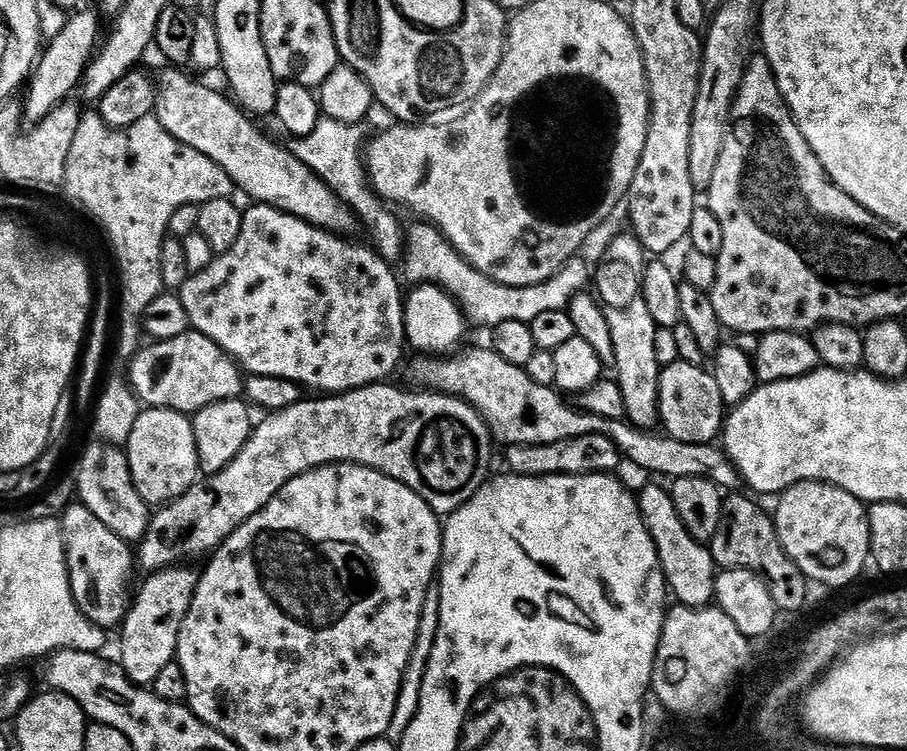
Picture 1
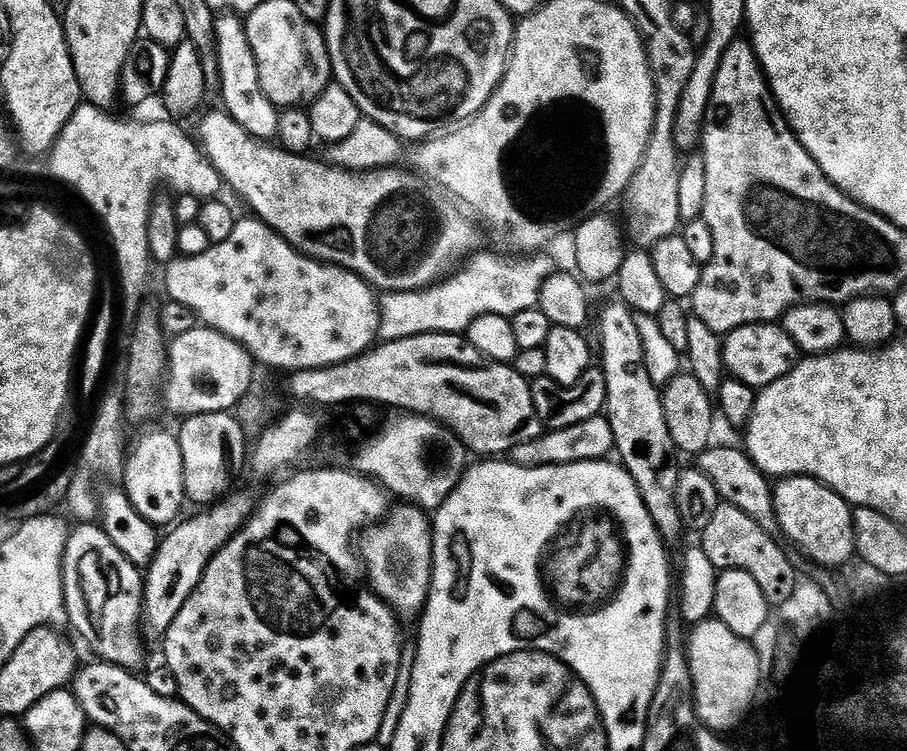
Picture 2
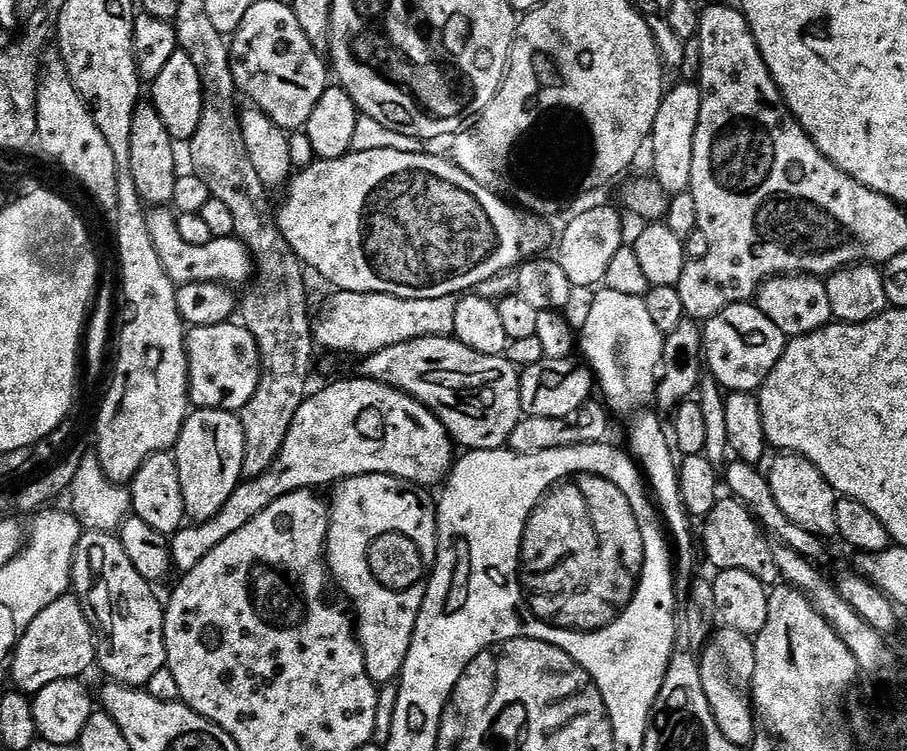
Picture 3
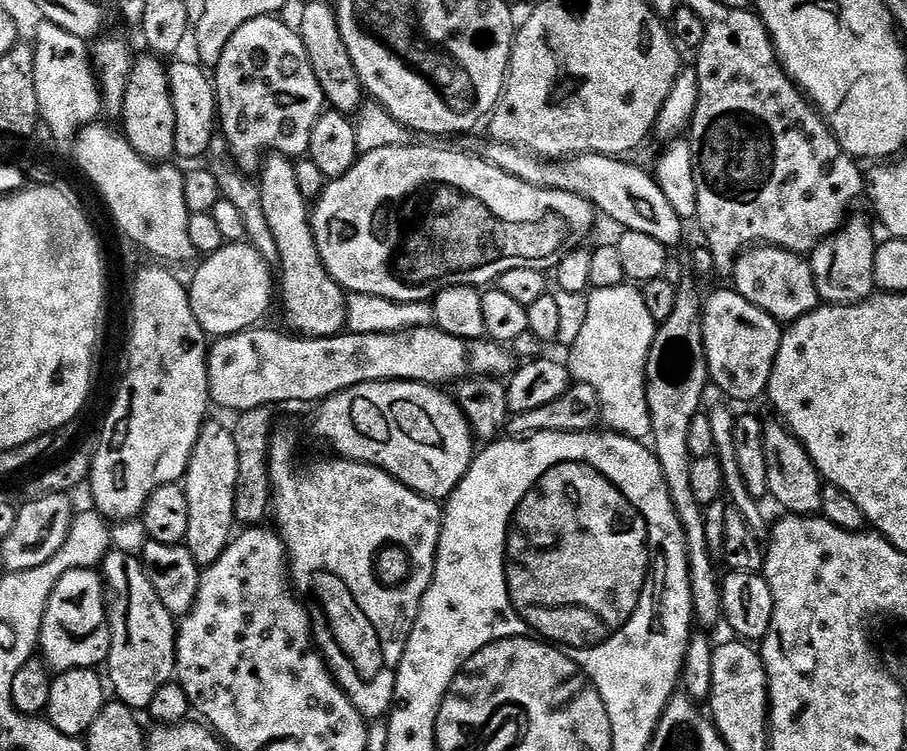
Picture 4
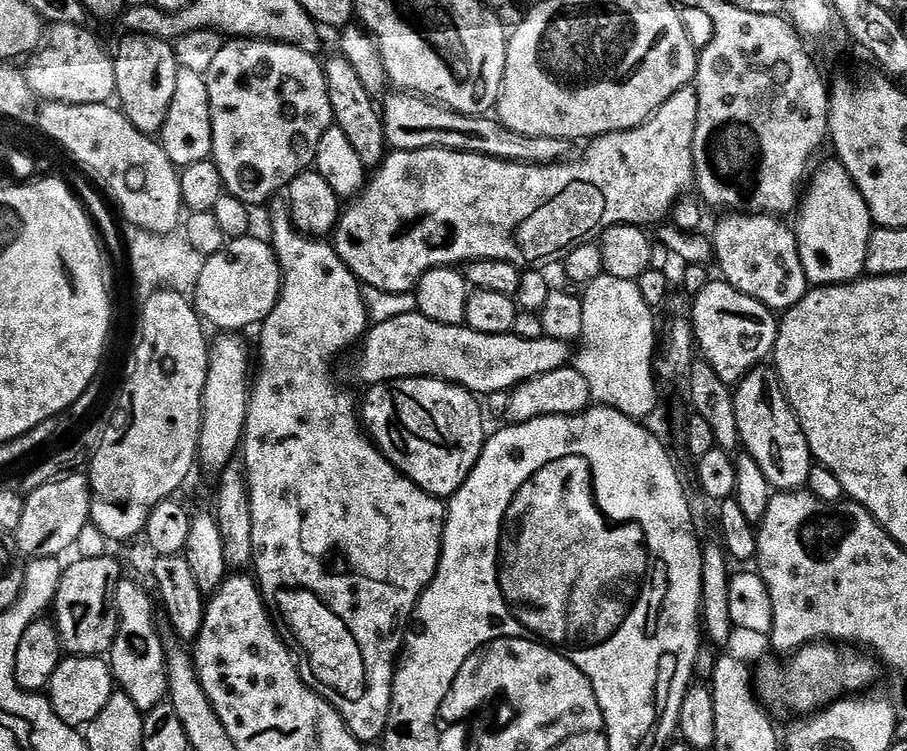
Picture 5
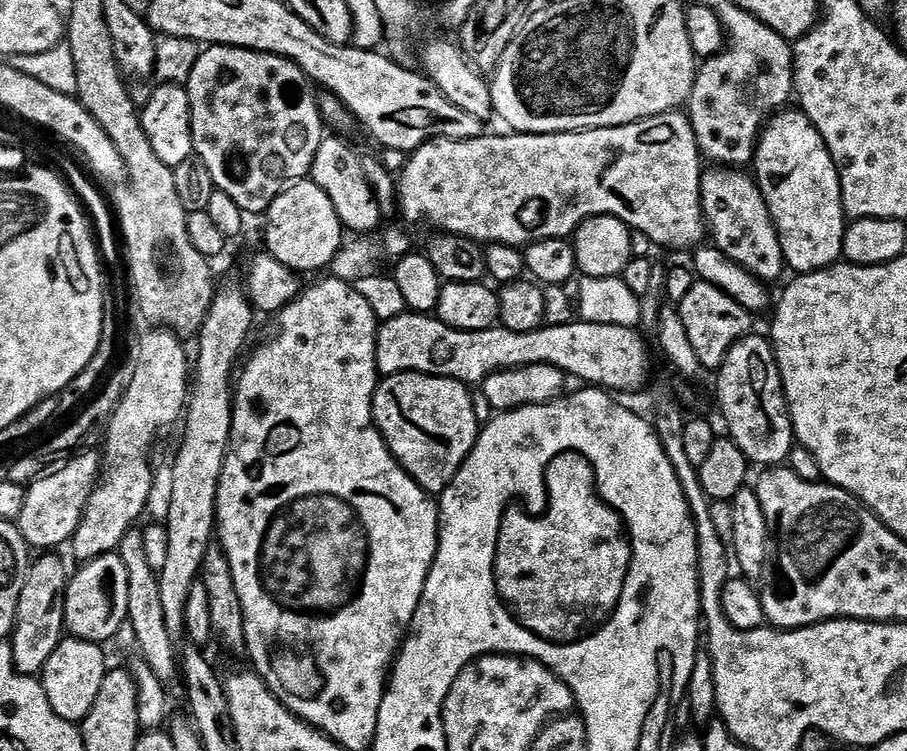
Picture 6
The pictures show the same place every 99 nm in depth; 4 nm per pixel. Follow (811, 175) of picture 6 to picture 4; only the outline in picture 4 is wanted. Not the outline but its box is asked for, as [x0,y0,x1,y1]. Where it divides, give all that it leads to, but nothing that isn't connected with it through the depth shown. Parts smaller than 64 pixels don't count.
[810,219,877,304]

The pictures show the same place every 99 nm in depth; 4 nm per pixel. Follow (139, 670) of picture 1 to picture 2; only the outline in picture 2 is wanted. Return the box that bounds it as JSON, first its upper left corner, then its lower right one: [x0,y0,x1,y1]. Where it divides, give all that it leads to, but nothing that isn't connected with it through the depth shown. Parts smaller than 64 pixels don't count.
[142,496,254,638]

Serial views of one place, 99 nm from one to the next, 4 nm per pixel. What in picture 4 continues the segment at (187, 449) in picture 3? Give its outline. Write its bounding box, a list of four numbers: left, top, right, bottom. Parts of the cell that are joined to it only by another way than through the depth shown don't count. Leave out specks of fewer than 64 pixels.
[182,423,238,569]

